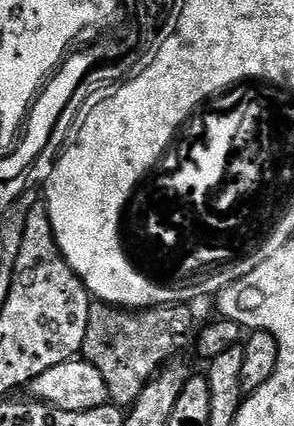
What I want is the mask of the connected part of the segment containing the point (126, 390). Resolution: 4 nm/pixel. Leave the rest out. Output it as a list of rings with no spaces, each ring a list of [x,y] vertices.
[[[107,304],[93,305],[86,324],[82,357],[94,364],[106,380],[109,399],[121,408],[132,405],[161,366],[173,357],[176,338],[184,338],[192,326],[187,305],[153,306],[146,310],[117,308]]]

